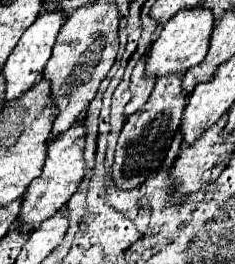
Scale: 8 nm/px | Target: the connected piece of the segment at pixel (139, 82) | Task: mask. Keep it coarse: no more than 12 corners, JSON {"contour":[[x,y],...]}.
{"contour":[[147,53],[139,59],[131,75],[133,99],[125,115],[133,115],[149,99],[155,77],[145,73]]}

